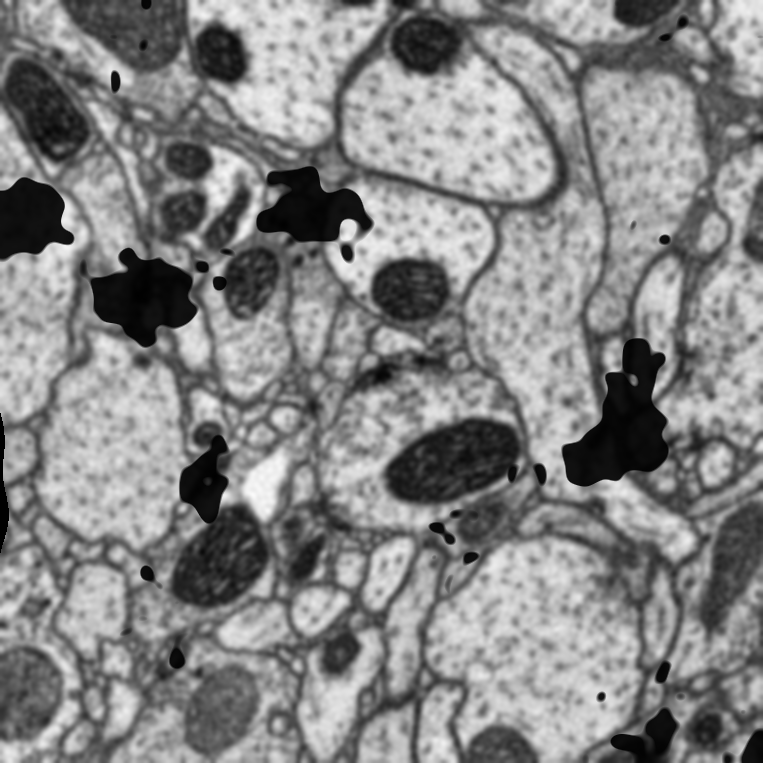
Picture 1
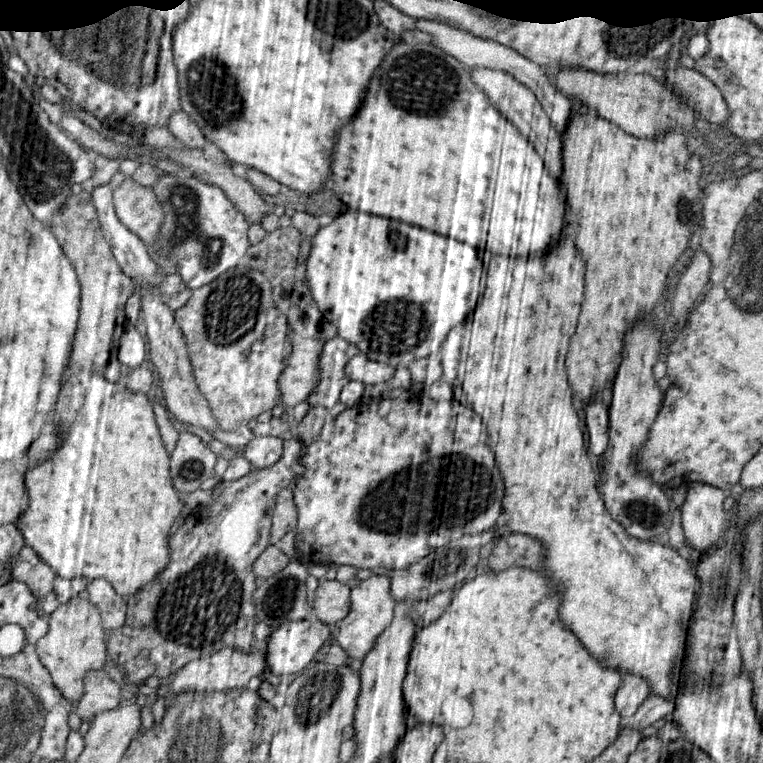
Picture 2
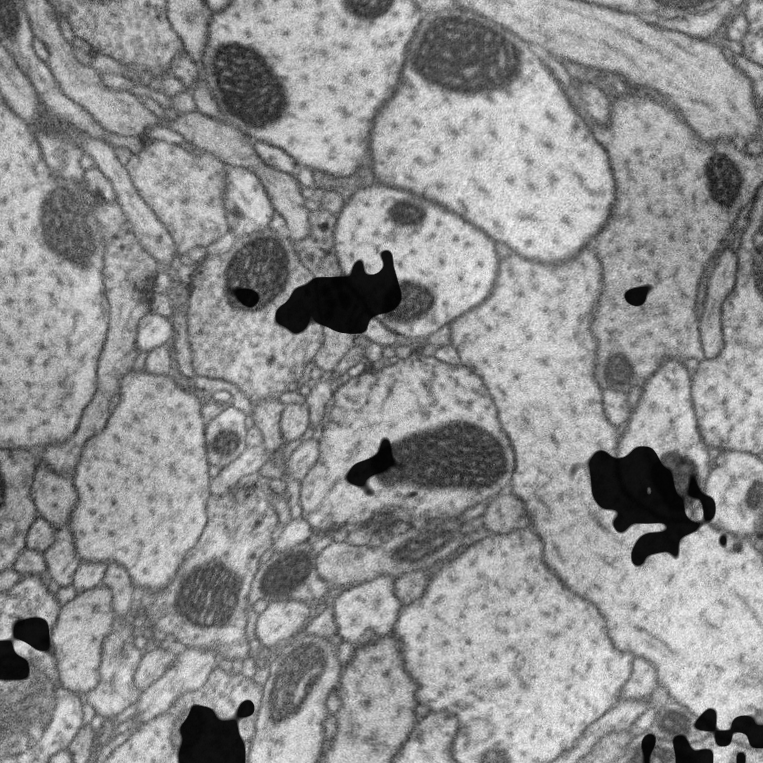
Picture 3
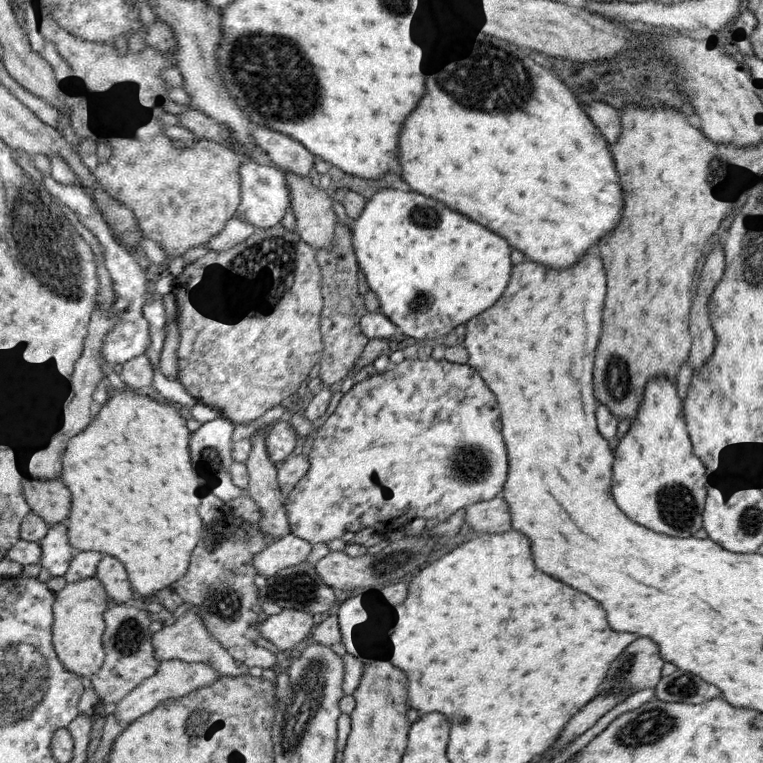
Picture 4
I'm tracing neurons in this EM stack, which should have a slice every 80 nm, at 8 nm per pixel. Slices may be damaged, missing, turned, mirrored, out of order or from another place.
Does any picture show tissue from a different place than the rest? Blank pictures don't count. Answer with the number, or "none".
none

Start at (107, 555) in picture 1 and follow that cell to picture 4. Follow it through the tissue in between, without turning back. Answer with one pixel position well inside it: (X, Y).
(112, 573)

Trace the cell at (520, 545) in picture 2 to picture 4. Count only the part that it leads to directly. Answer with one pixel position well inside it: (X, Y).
(491, 517)

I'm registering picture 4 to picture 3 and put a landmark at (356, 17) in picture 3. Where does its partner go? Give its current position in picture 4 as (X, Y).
(375, 12)

